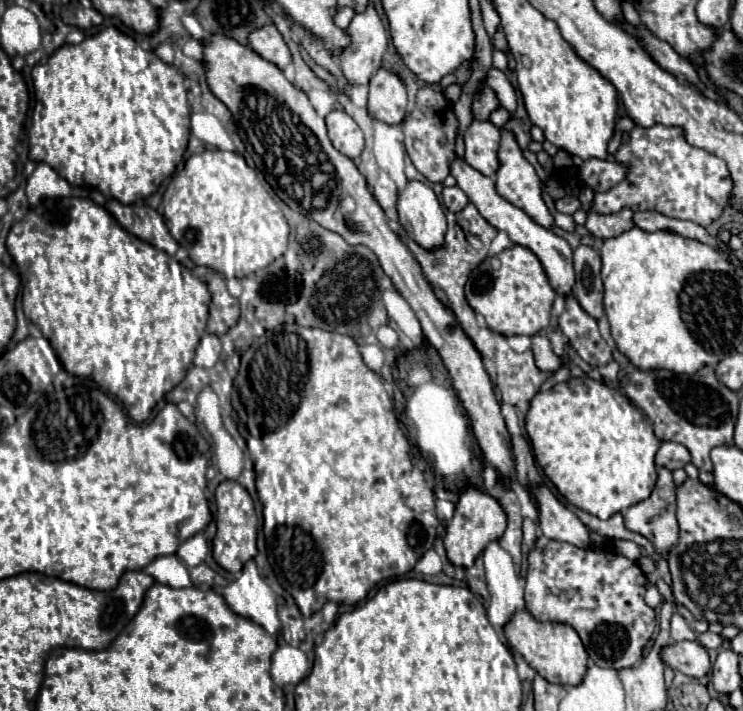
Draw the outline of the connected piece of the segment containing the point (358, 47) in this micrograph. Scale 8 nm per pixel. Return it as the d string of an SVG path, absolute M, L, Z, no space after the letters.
M368 5L362 15L354 15L344 33L350 43L338 53L342 73L350 85L366 85L380 69L380 59L388 47L386 29L376 9Z

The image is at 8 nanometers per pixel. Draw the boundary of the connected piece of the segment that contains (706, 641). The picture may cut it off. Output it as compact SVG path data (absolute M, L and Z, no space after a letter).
M710 631L702 633L702 635L698 637L698 641L700 641L706 649L716 649L716 647L722 647L722 645L724 645L722 637L720 637L720 635L716 635L716 633L710 633Z

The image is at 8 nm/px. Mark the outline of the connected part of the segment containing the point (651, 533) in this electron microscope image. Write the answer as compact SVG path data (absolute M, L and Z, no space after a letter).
M658 469L658 481L656 487L652 491L652 495L646 501L640 501L636 505L632 505L626 513L624 513L624 523L626 529L640 533L642 537L646 537L652 547L656 549L658 555L666 557L678 543L678 523L676 523L676 491L674 491L674 481L670 479L670 471L668 469Z

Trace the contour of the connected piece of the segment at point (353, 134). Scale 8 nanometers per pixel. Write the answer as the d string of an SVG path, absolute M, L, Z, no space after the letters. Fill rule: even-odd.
M332 111L326 115L326 127L330 141L346 157L356 159L364 149L364 133L356 121L344 111Z

